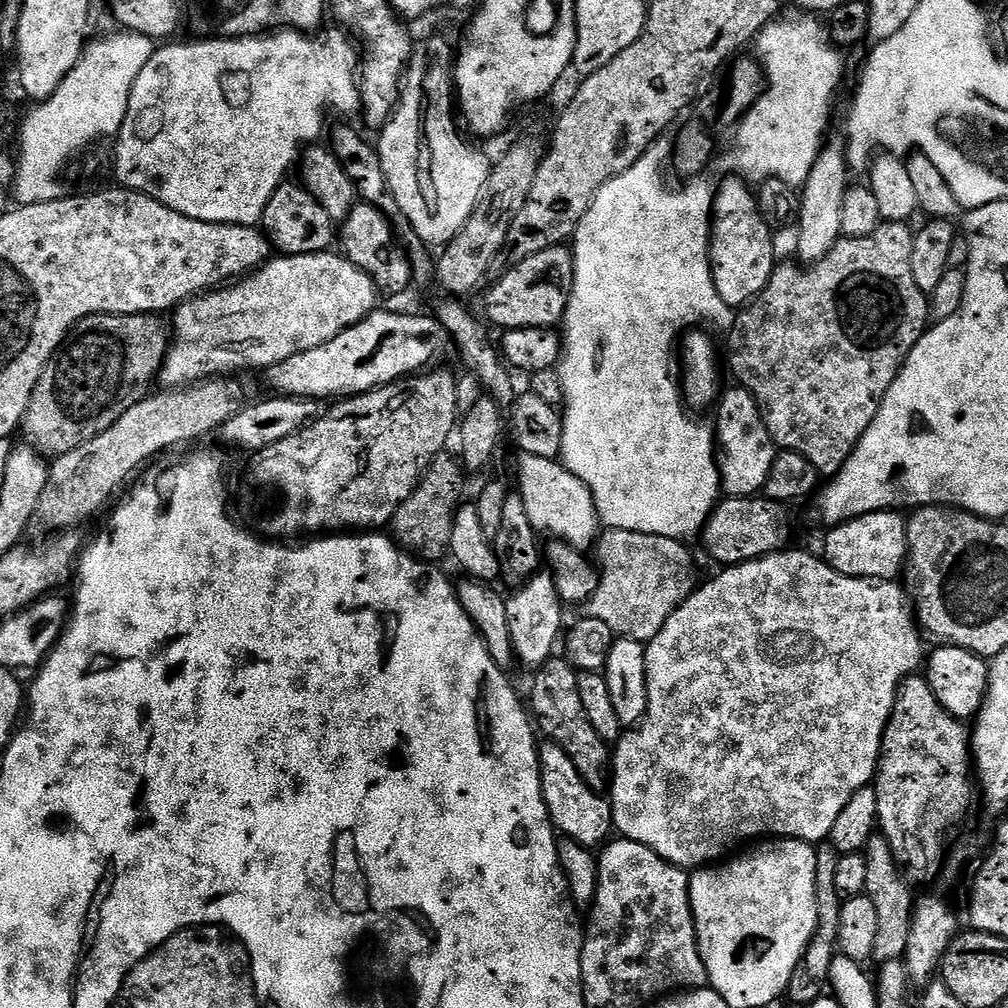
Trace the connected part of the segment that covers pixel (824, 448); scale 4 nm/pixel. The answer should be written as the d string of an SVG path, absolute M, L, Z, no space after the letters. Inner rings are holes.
M882 222L878 230L874 230L874 234L866 238L837 240L835 246L811 266L801 266L796 262L781 263L772 271L770 282L762 290L762 294L735 313L732 327L727 333L728 364L736 375L735 383L745 388L758 402L760 413L766 422L766 430L777 449L802 454L802 458L814 465L821 477L831 478L842 470L842 466L848 461L848 455L856 449L870 422L874 422L882 406L882 398L886 398L890 386L894 386L894 378L898 378L902 366L908 361L910 350L918 346L930 327L929 297L918 290L918 282L914 282L914 269L910 266L910 254L914 254L914 232L908 228L907 223Z

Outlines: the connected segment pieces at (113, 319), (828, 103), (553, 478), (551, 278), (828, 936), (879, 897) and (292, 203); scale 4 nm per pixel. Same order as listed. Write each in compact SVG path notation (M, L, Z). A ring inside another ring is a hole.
M159 315L146 316L87 316L68 333L59 352L49 360L34 386L30 406L24 415L22 433L29 445L45 458L55 458L78 450L90 438L98 438L102 430L110 430L130 406L142 402L153 391L160 368L168 356L170 332Z
M799 14L785 24L773 22L763 28L754 41L755 55L763 71L767 87L761 91L755 104L744 113L735 125L736 137L732 149L721 158L725 173L735 174L745 182L759 186L766 180L781 180L793 186L802 186L816 165L820 149L826 143L824 131L832 120L832 107L836 104L836 91L844 80L845 53L832 42L832 33L823 19L812 14Z
M523 454L516 464L515 487L522 494L522 506L526 506L526 518L537 533L550 532L557 541L571 548L588 550L595 545L602 525L588 487L559 459L538 458L534 454Z
M557 246L538 250L538 254L522 258L522 262L511 265L501 276L504 277L485 294L484 301L480 304L479 315L489 325L492 323L494 327L500 328L499 330L513 328L548 330L563 321L572 297L574 282L574 262L572 253L567 247Z
M821 843L816 848L816 933L812 935L812 940L788 983L786 1000L792 1004L807 1006L815 1000L821 1000L829 991L830 966L838 954L838 922L842 903L838 890L834 890L834 869L837 866L836 849L831 843Z
M873 834L863 854L866 860L864 895L870 898L870 902L874 902L878 914L878 935L874 941L872 960L877 965L882 965L891 960L901 959L906 950L906 942L910 942L910 926L914 911L914 895L912 896L911 892L913 889L909 881L904 879L904 873L896 864L896 859L883 835Z
M285 182L280 189L266 202L266 210L260 219L262 231L268 238L268 243L281 256L301 256L302 254L318 254L329 251L334 244L334 222L330 214L305 189L296 182Z

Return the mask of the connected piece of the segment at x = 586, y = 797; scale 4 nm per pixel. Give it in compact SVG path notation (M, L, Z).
M544 742L539 745L538 751L542 794L548 817L552 820L552 827L561 837L573 840L584 848L599 849L614 832L611 803L601 793L586 786L586 782L582 782L582 774L574 770L574 762L570 762L562 746Z

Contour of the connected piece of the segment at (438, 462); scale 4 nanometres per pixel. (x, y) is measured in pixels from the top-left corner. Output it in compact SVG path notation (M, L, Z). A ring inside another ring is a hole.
M441 454L432 460L432 464L424 472L424 477L420 479L420 485L392 515L390 532L393 532L391 535L395 543L421 562L440 562L436 560L449 555L450 530L454 526L456 510L462 503L460 497L462 464L455 455L454 457L448 455Z

